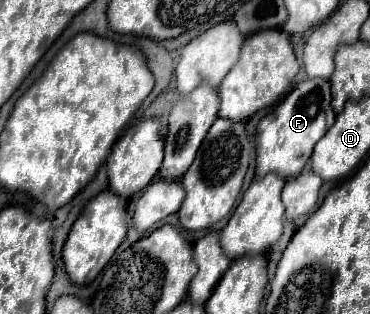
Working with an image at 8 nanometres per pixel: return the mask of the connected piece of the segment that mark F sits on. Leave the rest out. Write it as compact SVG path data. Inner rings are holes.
M306 79L294 87L260 123L256 137L256 179L266 173L280 173L282 177L294 177L302 171L312 155L314 145L324 137L334 123L334 111L330 107L330 83L326 79Z

